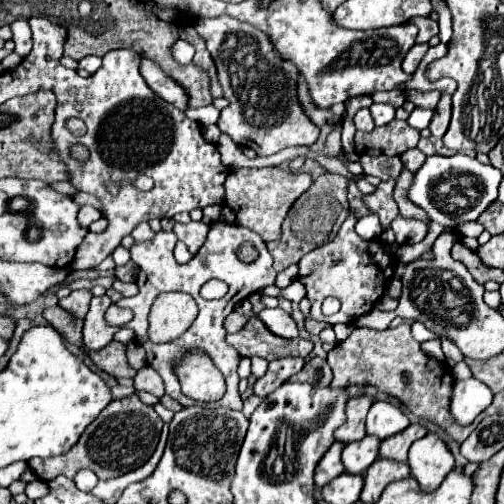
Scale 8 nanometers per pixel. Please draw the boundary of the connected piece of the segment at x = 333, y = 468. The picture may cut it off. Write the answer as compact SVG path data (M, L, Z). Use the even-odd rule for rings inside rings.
M333 443L327 449L327 453L323 455L323 461L317 463L317 467L315 467L315 485L317 487L327 485L331 479L335 479L337 475L343 473L341 451L343 451L343 443Z

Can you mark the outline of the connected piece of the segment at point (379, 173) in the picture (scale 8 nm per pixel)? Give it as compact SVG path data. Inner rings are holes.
M361 155L359 163L363 167L363 173L375 175L381 181L397 179L399 171L403 169L403 163L399 157L387 157L387 155Z

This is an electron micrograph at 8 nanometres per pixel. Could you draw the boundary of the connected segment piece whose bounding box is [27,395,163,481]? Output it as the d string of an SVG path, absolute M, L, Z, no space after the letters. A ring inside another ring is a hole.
M129 395L119 401L111 401L81 435L71 451L57 457L35 457L27 465L41 481L51 481L57 475L65 475L69 479L75 477L79 469L91 469L99 479L113 479L125 475L137 467L141 467L155 451L155 441L159 443L159 435L163 429L163 421L153 411L153 407L139 401L137 395Z

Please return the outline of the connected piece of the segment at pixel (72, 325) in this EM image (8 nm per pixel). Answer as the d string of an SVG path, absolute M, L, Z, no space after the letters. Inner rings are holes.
M59 305L55 307L47 307L43 311L43 317L47 319L49 325L53 325L71 345L75 347L83 347L83 335L81 335L81 327L83 327L83 319L73 317L69 311L61 309Z

